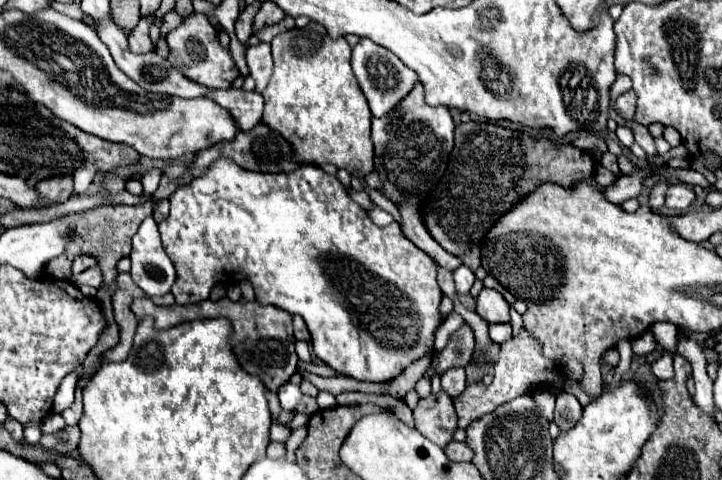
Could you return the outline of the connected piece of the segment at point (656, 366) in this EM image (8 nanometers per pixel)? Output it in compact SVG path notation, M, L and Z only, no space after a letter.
M663 352L663 356L651 364L651 372L659 380L673 378L673 352Z

